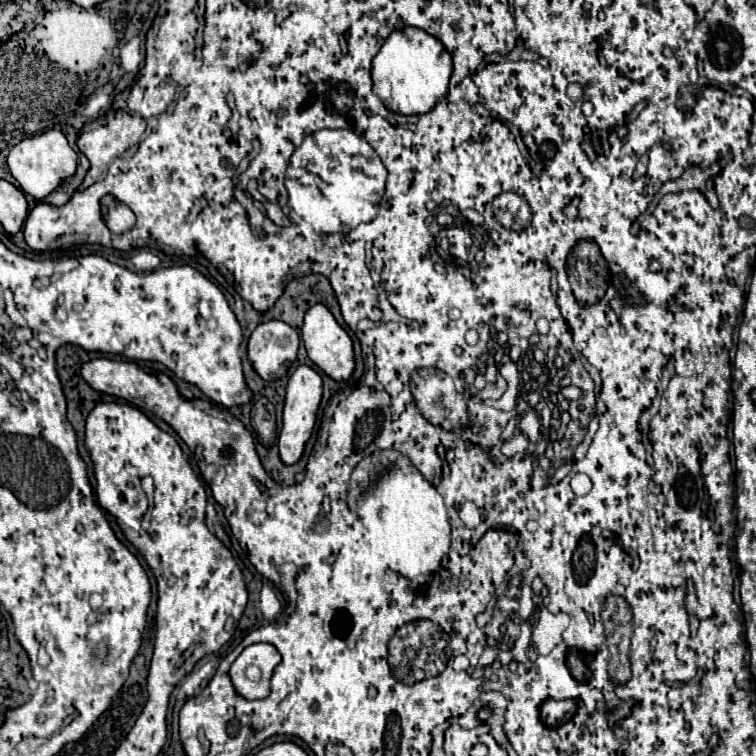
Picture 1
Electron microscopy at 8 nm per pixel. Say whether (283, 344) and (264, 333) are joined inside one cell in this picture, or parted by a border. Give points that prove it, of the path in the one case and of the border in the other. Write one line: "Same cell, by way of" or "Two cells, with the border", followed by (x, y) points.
Same cell, by way of (274, 340)

